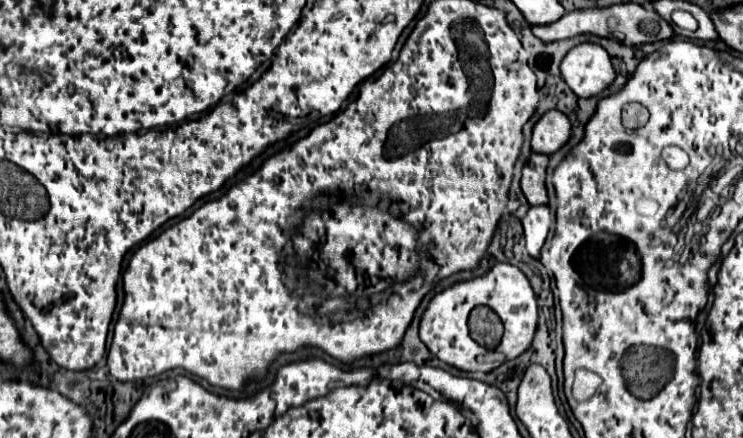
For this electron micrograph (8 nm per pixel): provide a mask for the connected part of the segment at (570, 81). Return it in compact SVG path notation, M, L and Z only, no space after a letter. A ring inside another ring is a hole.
M597 42L573 46L561 62L561 74L567 86L581 98L597 96L615 78L609 54Z

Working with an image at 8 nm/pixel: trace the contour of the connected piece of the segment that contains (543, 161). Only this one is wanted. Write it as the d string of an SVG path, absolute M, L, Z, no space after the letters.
M533 152L523 166L521 176L521 190L531 206L547 204L547 190L545 190L545 168L547 168L547 156Z

